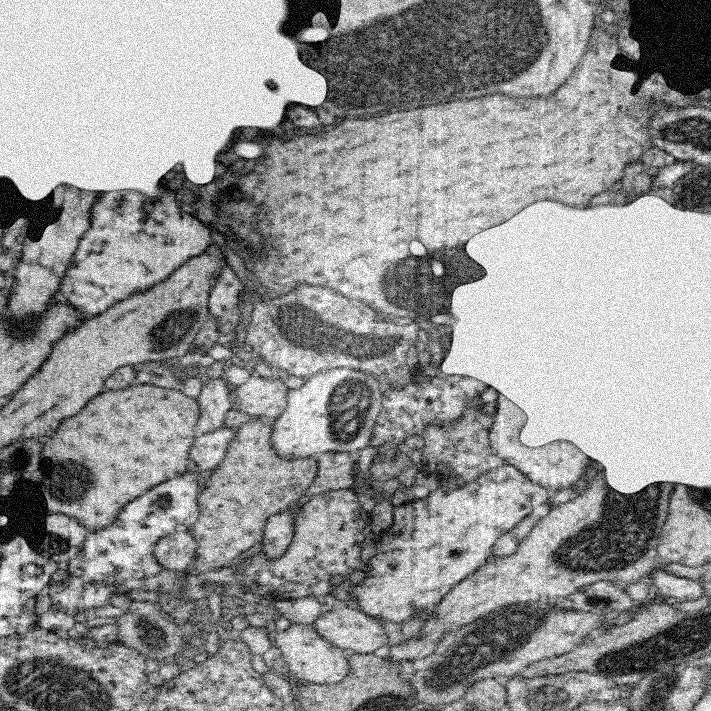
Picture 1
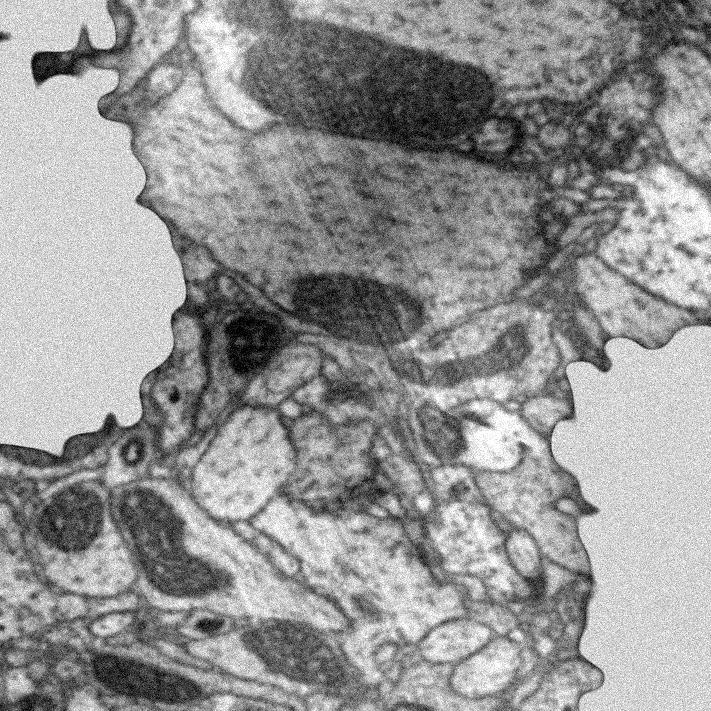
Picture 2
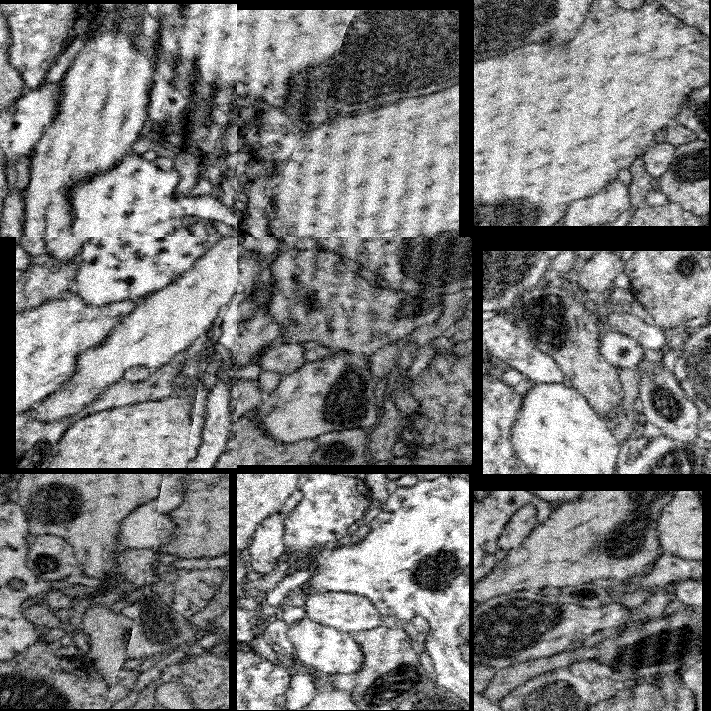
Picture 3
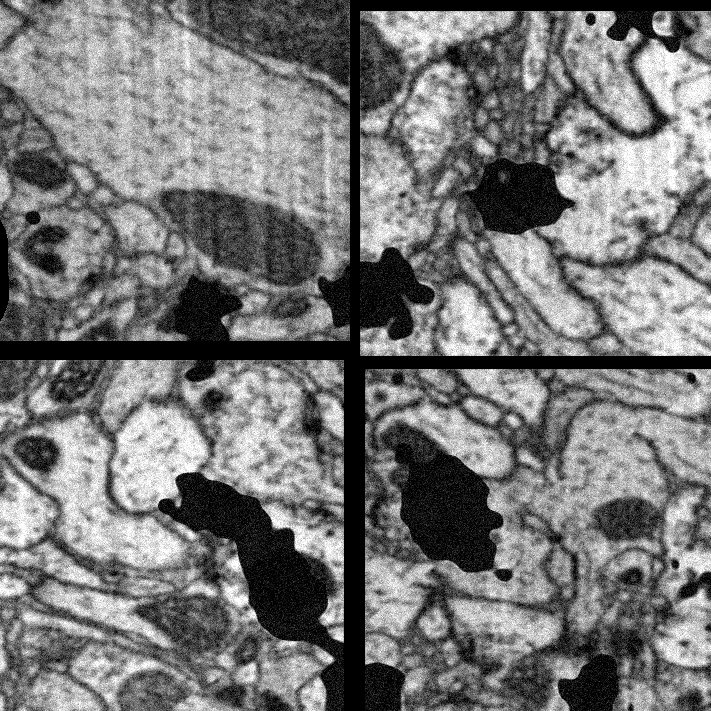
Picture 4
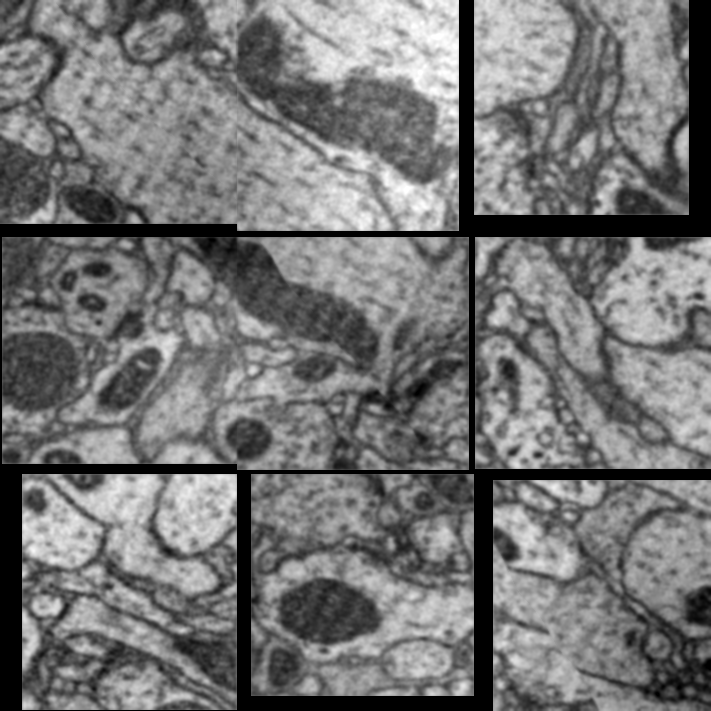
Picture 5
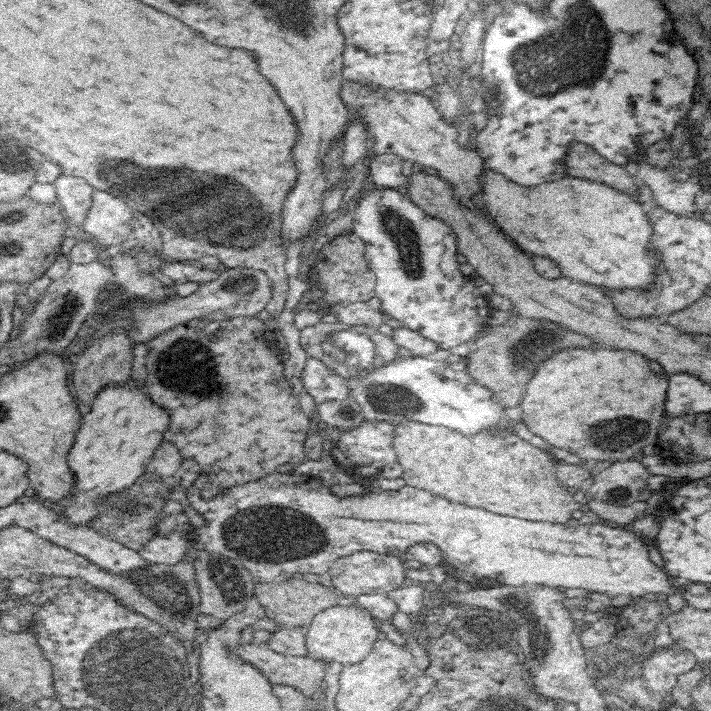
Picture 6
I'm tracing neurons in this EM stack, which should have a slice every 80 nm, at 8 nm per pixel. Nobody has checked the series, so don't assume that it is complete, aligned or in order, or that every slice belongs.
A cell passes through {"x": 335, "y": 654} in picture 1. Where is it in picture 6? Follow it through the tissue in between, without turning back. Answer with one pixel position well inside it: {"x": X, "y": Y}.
{"x": 345, "y": 634}

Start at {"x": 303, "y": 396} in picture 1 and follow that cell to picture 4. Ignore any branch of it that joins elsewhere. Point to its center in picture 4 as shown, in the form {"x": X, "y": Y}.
{"x": 439, "y": 439}

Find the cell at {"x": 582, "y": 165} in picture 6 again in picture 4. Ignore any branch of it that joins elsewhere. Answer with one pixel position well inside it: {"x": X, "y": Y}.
{"x": 677, "y": 251}

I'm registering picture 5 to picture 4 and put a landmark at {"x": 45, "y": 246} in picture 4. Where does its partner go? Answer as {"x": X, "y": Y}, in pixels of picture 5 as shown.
{"x": 89, "y": 282}

